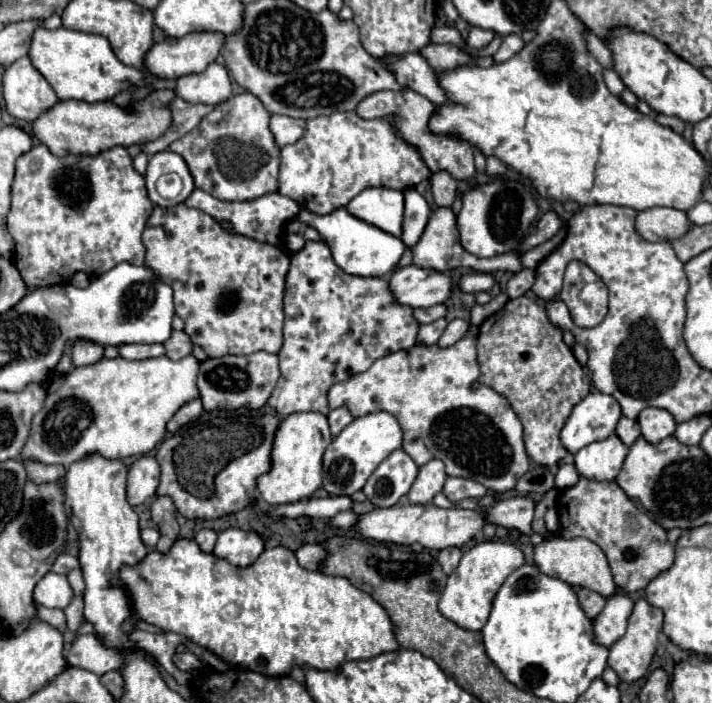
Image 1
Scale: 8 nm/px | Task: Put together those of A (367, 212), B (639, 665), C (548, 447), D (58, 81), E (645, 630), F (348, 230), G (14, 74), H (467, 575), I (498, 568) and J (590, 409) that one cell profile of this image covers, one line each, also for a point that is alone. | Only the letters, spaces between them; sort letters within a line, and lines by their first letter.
A
B E
C
D
F
G
H I
J

